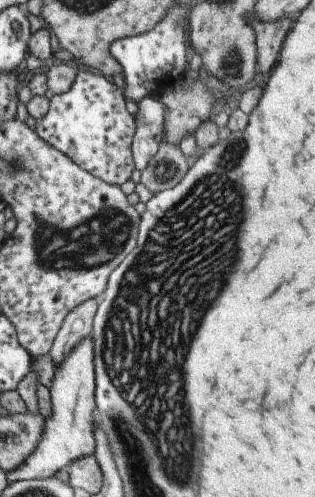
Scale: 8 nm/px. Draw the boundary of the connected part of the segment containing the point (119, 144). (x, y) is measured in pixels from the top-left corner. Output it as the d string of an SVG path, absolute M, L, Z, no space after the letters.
M78 66L69 91L50 98L49 111L36 121L37 135L63 152L85 171L113 185L123 185L135 169L132 143L137 131L134 114L127 110L122 90L112 79Z

